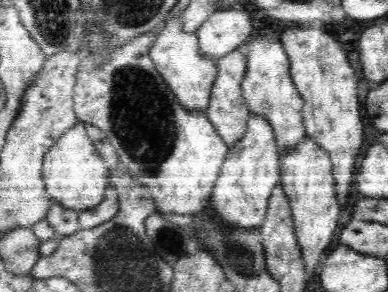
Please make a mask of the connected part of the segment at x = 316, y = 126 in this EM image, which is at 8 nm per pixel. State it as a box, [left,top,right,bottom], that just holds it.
[279,23,363,207]

